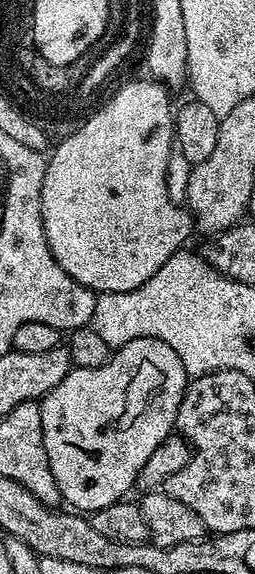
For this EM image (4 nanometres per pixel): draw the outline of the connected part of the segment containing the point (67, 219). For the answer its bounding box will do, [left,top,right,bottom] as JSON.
[42,78,194,294]

